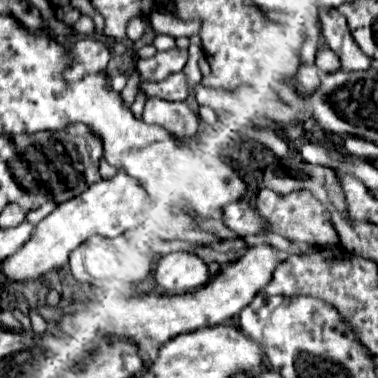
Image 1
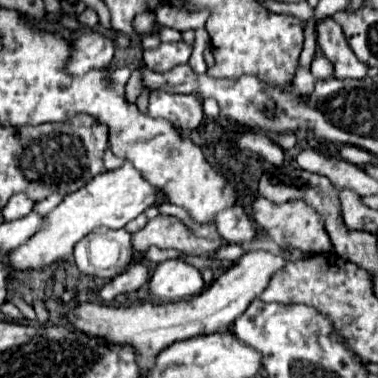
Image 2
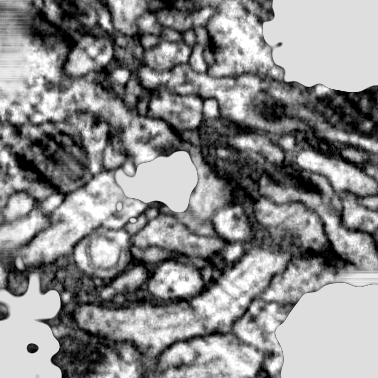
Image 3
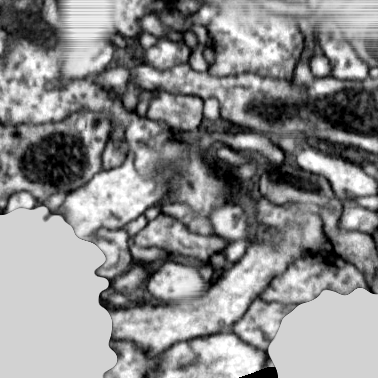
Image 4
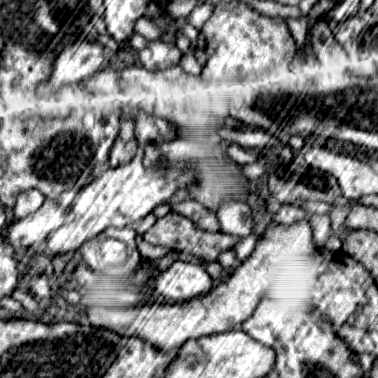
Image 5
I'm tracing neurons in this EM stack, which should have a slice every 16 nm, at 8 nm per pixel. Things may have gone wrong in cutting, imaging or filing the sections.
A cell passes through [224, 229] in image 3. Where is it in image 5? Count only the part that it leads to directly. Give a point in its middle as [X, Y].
[236, 218]

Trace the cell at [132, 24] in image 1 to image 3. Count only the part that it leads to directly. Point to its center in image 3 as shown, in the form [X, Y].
[146, 24]

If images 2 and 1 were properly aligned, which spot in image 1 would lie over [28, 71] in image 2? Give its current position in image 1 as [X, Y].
[23, 79]

